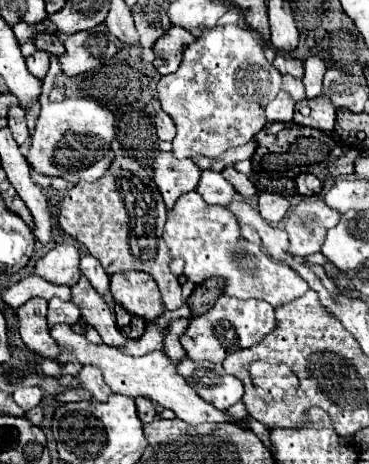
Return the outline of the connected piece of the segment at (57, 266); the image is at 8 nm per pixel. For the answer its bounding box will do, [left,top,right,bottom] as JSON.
[34,243,80,287]

